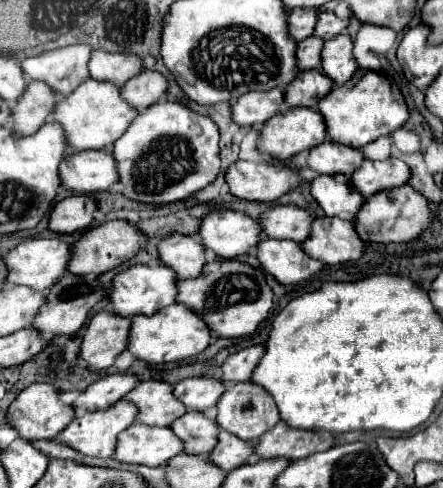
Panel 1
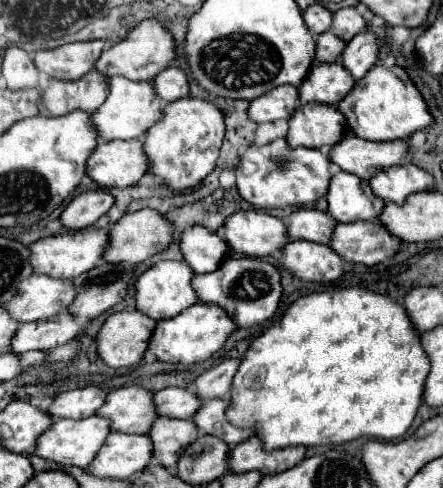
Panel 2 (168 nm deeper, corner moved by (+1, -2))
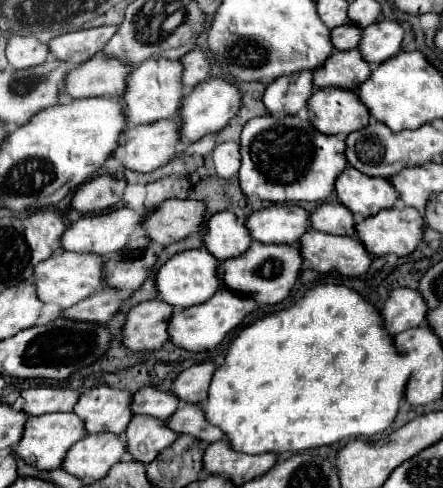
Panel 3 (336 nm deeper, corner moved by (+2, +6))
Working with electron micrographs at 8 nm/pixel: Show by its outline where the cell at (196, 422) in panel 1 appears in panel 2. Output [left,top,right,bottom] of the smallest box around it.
[147,418,197,470]

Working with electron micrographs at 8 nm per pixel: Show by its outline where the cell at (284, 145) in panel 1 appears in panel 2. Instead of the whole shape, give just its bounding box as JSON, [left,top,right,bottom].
[287,104,347,148]

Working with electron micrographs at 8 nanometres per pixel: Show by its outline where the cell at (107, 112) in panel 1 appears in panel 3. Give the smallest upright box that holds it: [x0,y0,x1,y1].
[122,58,186,126]

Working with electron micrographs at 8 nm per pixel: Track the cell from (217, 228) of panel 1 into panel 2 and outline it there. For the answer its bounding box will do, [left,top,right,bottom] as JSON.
[223,210,289,258]

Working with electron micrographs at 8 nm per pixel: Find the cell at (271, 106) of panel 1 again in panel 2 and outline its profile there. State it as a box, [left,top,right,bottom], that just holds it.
[249,86,299,124]

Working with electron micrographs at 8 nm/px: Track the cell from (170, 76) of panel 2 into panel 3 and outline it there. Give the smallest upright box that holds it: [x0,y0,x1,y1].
[180,50,210,90]

